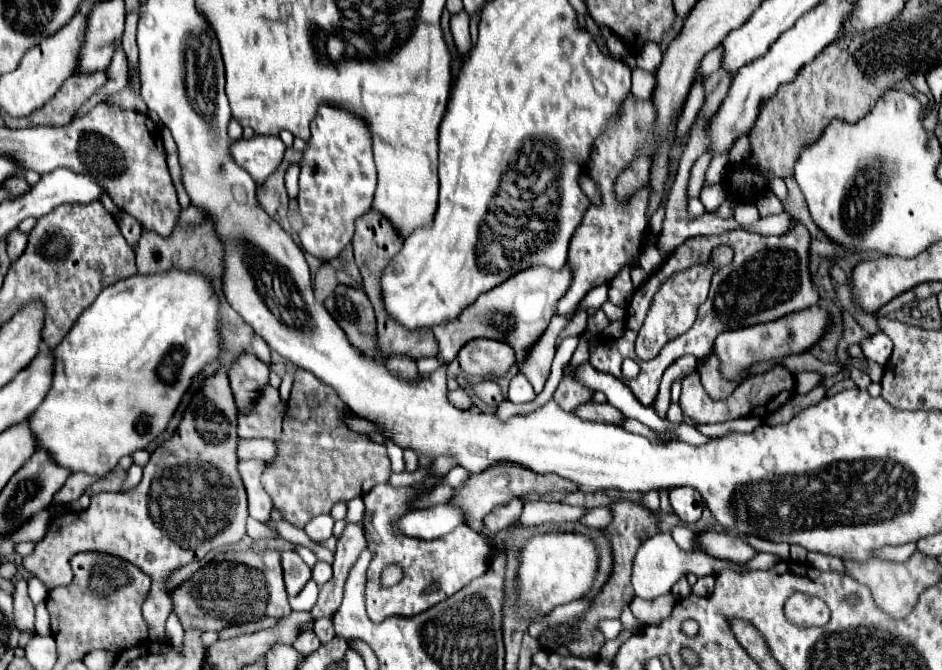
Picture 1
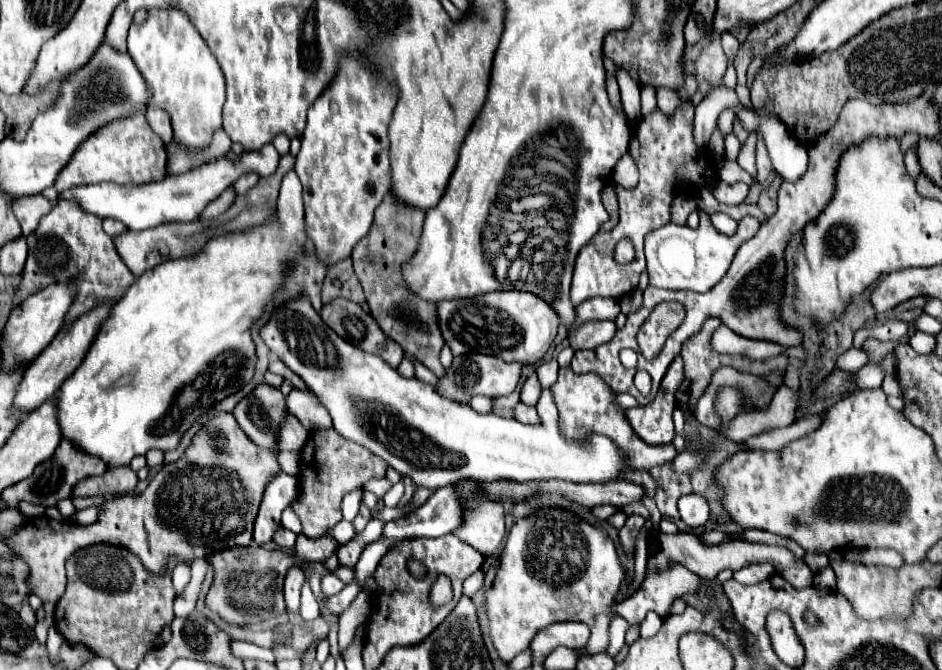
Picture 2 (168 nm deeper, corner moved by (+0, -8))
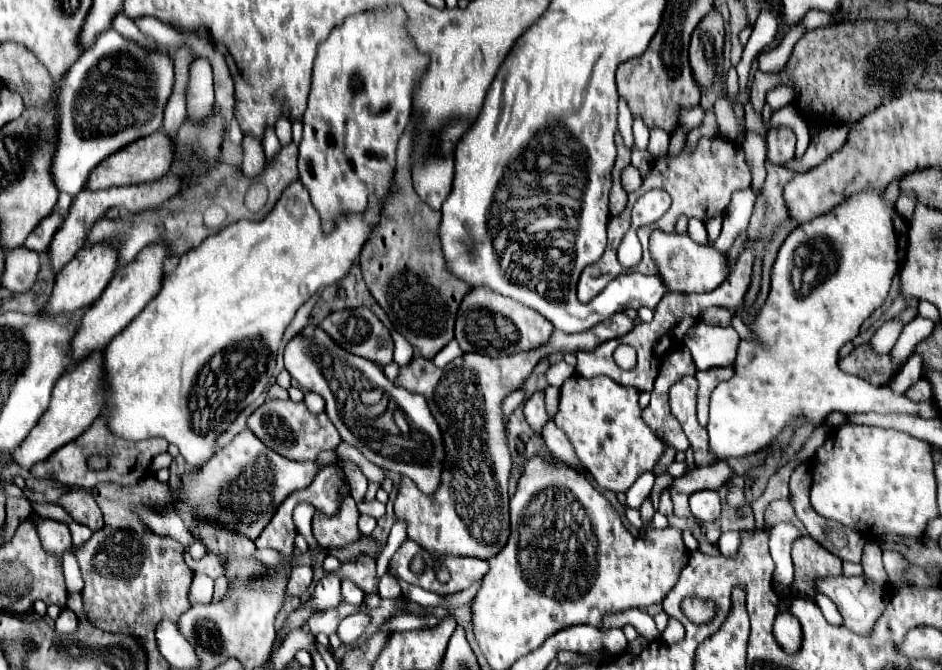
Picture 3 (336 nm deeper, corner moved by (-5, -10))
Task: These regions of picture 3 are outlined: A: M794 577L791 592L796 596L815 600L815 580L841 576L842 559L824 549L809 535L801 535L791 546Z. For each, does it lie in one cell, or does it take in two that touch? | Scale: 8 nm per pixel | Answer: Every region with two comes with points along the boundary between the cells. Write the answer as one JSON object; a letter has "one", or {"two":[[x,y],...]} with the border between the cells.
{"A":"one"}

